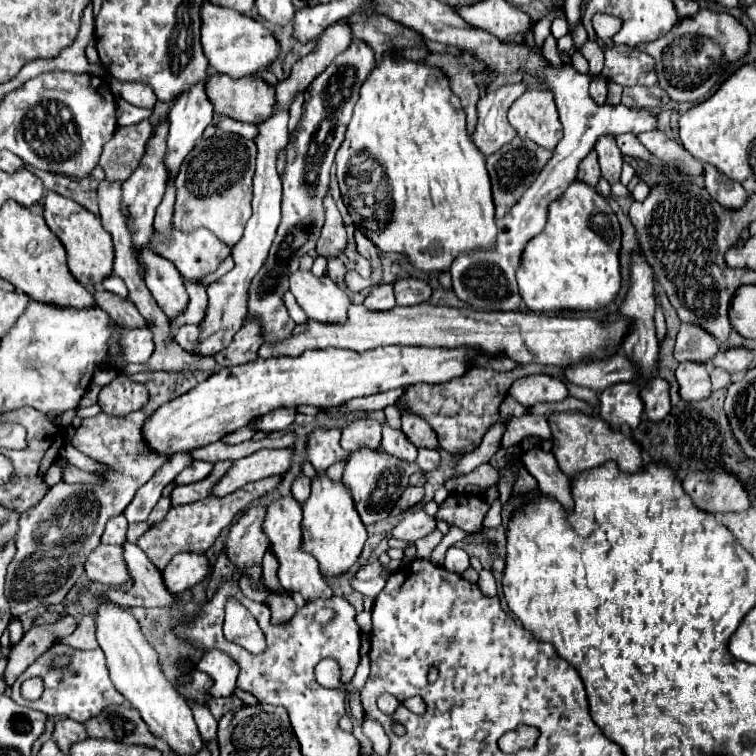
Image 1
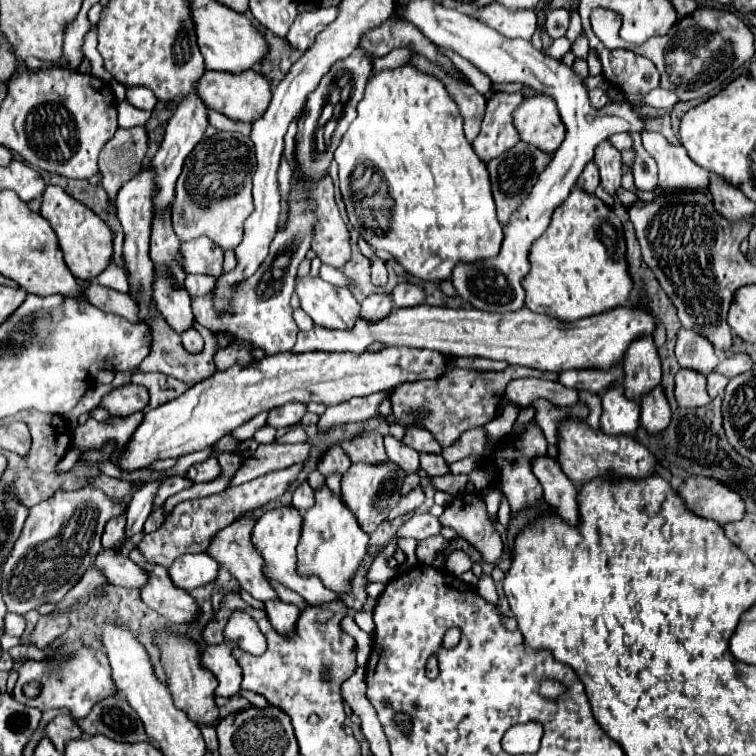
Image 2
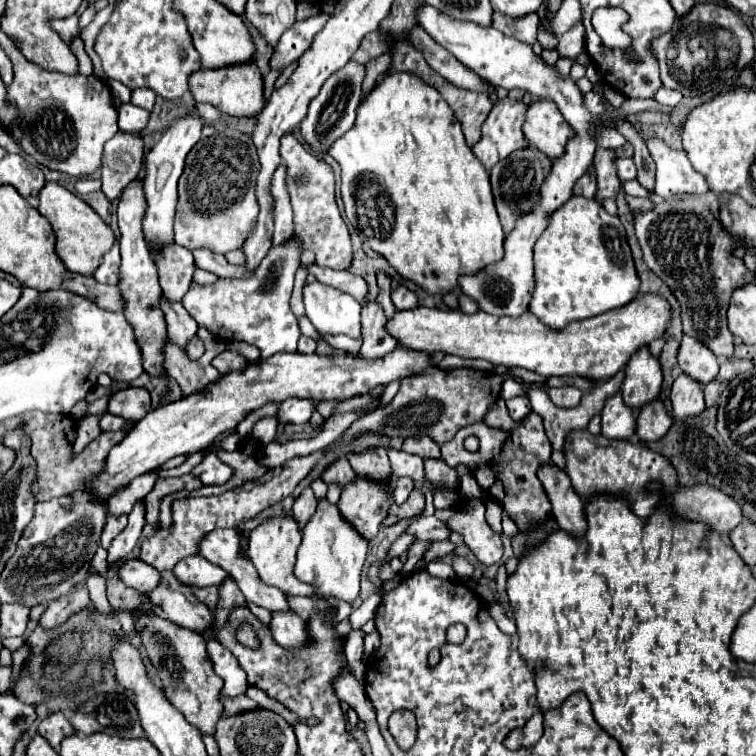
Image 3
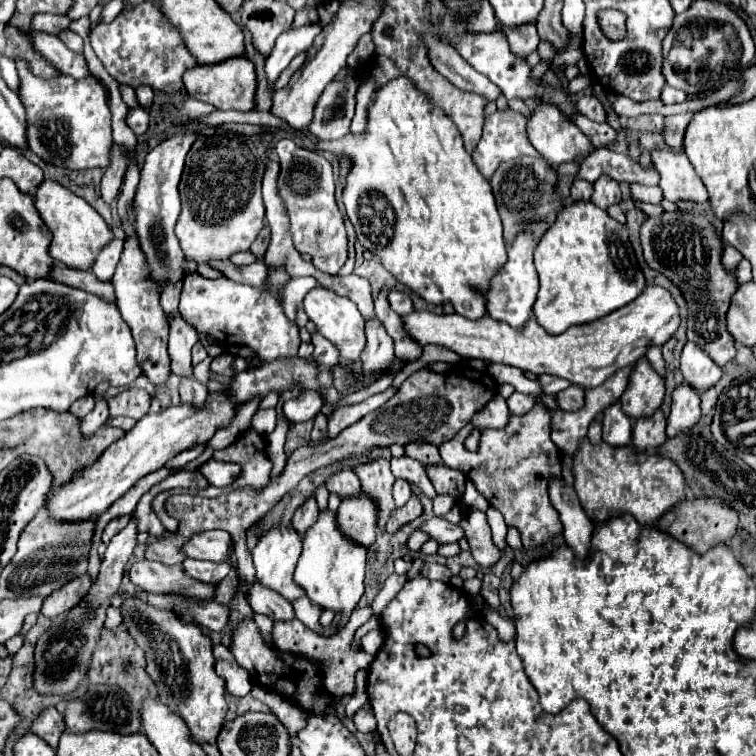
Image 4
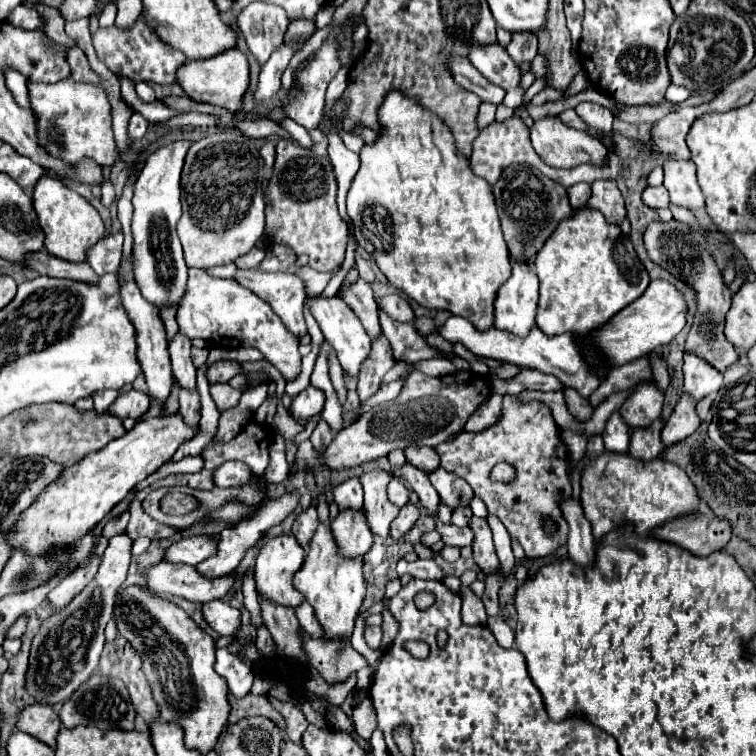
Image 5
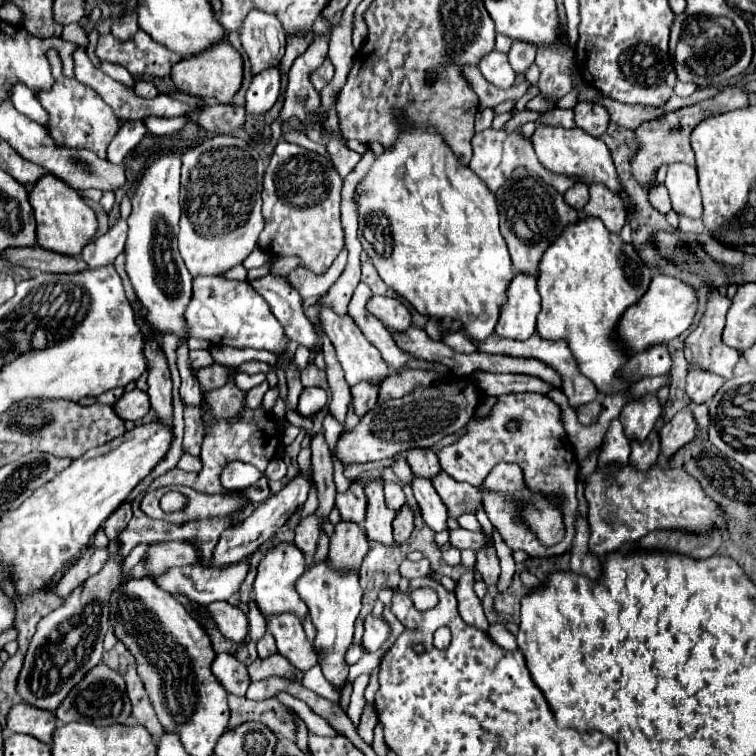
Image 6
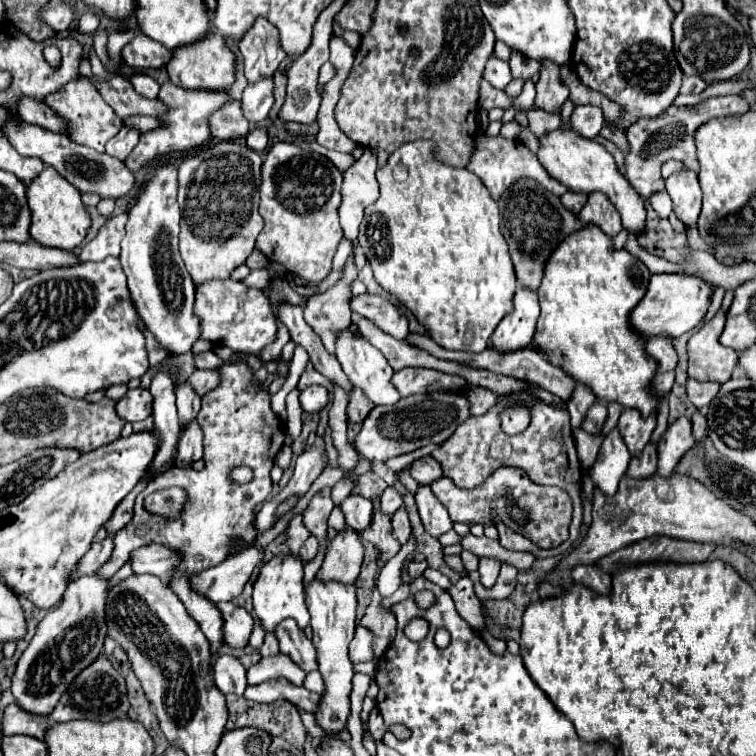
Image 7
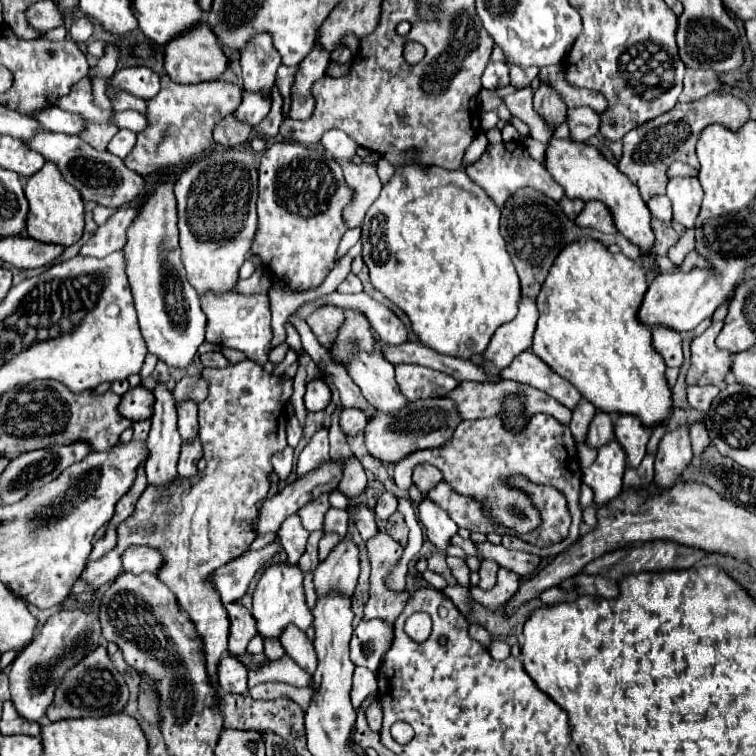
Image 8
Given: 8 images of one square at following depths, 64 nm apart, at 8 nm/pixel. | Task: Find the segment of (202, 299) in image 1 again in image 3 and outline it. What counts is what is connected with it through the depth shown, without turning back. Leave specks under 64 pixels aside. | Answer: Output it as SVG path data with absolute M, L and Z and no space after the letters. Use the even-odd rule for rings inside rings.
M196 270L194 274L192 274L192 282L194 284L198 284L198 286L204 286L204 284L214 284L214 280L218 280L218 276L216 274L212 274L212 272L206 272L206 270Z

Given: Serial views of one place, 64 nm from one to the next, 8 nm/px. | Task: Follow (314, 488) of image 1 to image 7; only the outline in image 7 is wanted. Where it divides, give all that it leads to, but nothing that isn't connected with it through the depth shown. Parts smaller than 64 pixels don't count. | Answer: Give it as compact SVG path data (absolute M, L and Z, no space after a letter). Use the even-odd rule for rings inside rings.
M314 578L312 582L304 584L304 598L310 612L310 626L314 630L314 648L318 652L318 670L324 678L326 692L320 702L320 712L316 712L318 724L328 732L344 730L348 714L350 714L350 690L352 690L352 662L348 658L348 644L354 638L356 630L356 584L342 584L342 582L322 582Z

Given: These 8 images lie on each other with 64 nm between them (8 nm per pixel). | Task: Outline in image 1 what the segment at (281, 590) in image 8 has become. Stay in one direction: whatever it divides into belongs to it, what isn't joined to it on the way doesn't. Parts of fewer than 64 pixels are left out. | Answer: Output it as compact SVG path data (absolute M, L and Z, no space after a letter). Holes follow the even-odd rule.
M282 496L276 502L272 502L268 506L268 514L264 520L264 532L270 538L270 548L276 554L280 568L278 568L278 580L282 584L284 590L290 592L300 592L308 602L318 600L318 598L330 598L332 596L332 588L324 582L324 578L320 576L318 570L318 562L314 560L314 556L310 556L308 552L302 550L302 506L294 496Z

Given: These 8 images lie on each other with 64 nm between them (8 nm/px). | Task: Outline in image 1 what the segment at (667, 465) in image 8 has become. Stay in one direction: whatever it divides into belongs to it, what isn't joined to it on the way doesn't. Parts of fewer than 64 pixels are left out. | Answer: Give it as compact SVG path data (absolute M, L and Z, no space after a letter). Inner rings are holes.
M680 362L676 368L676 380L684 400L704 400L710 396L708 364L704 362Z

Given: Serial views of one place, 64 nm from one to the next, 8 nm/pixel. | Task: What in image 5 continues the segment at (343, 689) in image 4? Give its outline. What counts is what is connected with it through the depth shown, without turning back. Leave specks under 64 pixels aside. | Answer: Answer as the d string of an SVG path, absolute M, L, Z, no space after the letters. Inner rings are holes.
M300 632L302 636L302 648L310 660L310 666L314 666L320 676L328 682L328 684L340 684L344 680L348 680L348 676L358 672L362 667L368 666L368 660L358 653L352 646L347 643L341 643L340 639L312 638L308 632Z

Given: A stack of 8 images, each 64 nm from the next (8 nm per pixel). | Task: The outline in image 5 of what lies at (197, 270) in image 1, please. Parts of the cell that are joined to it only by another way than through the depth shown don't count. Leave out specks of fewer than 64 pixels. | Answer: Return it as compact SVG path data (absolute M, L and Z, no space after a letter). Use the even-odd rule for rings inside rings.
M256 268L236 270L234 280L252 292L256 292L262 300L266 300L274 312L282 318L290 332L302 338L306 330L304 324L304 300L306 300L306 284L302 278L294 274L270 274Z

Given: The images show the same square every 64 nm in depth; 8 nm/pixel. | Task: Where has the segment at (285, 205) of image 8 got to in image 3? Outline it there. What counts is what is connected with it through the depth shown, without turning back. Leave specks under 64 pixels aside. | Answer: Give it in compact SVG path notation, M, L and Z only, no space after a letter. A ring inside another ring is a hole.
M294 134L282 136L280 156L288 166L288 192L294 208L294 232L302 238L302 246L316 254L318 266L328 266L332 270L346 270L352 262L352 246L348 228L340 216L334 200L334 174L332 168L306 152Z

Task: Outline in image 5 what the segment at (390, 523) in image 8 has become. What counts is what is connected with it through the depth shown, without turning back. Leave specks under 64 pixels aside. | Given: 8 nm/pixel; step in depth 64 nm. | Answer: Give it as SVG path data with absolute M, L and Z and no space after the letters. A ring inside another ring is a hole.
M412 502L404 504L404 506L400 508L400 514L398 514L398 516L392 520L392 524L390 524L390 536L392 536L394 540L398 540L402 534L406 534L406 532L414 526L414 522L418 520L418 516L420 516L418 506L414 506Z

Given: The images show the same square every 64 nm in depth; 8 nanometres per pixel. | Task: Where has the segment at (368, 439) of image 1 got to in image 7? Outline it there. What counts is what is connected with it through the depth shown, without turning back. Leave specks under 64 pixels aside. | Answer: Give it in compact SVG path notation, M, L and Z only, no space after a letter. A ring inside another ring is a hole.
M374 504L374 524L370 524L370 528L366 528L362 538L372 542L380 550L380 562L378 562L380 568L400 550L398 540L394 540L394 536L392 536L390 516L386 516L386 512L382 512L378 508L378 504Z

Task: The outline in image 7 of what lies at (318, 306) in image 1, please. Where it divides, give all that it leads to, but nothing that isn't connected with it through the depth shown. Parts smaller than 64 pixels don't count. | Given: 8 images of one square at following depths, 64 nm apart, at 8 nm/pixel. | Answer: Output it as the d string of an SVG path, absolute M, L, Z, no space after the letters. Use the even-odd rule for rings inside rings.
M344 328L342 332L338 332L336 336L336 358L342 364L342 370L346 372L348 380L362 388L364 394L374 402L374 404L392 404L398 402L400 394L398 390L390 384L390 376L394 374L394 370L390 368L390 364L386 362L386 358L382 356L382 352L378 348L374 348L368 340L364 340L358 332L352 332L350 328Z

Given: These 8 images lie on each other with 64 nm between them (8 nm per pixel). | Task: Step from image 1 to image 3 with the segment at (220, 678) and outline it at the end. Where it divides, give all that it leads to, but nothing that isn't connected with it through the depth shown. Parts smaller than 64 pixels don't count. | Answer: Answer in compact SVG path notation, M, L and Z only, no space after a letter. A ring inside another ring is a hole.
M210 640L208 646L208 660L212 662L214 672L224 680L222 686L222 694L224 696L240 696L246 692L248 684L246 684L246 672L240 668L238 660L234 660L232 652L228 648L224 648L220 642Z

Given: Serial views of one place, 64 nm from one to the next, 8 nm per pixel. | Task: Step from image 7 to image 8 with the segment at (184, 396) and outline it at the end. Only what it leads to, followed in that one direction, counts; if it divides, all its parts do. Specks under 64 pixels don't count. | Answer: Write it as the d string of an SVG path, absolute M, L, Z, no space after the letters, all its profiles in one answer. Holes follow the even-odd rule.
M182 400L178 404L178 432L182 440L192 440L198 436L198 420L196 420L198 404L194 400Z

